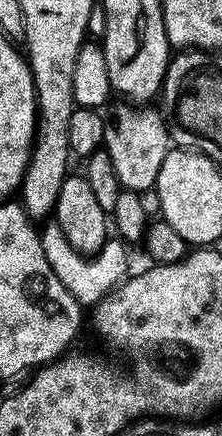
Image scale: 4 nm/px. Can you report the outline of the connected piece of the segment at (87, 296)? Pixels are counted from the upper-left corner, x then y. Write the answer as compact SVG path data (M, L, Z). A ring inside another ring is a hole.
M50 222L46 229L43 227L40 235L44 246L44 258L48 258L48 266L52 266L56 278L64 282L64 286L78 299L79 304L97 305L107 299L127 279L126 251L128 248L121 239L107 239L106 245L100 251L83 254L71 246L68 238L64 238L57 222Z

